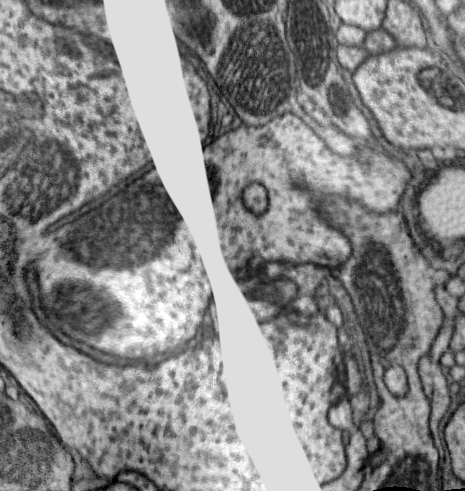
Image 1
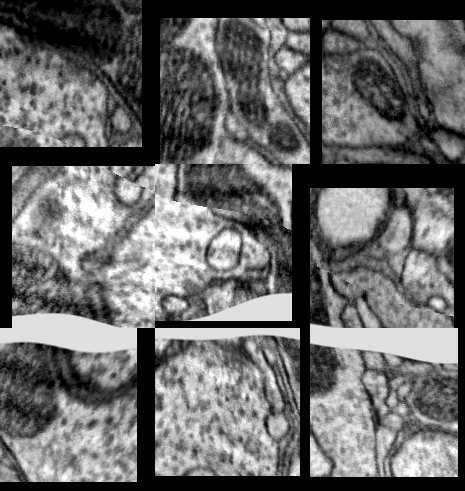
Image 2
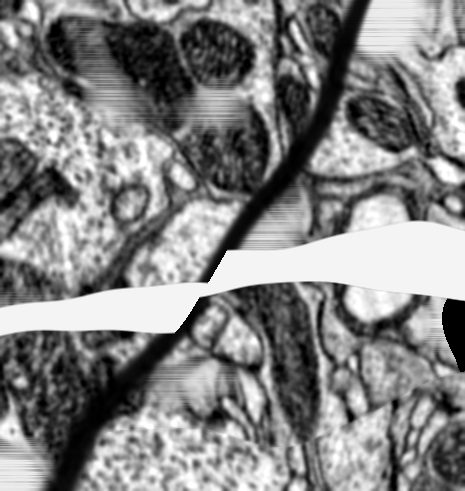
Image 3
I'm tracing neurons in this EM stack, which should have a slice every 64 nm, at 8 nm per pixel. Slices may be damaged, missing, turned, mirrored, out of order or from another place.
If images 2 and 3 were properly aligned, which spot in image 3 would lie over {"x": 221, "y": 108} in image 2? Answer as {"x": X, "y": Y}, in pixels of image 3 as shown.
{"x": 272, "y": 158}

